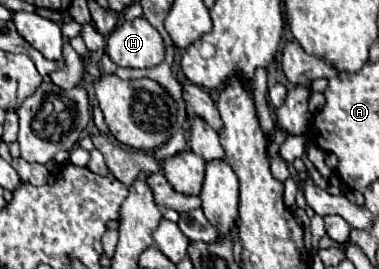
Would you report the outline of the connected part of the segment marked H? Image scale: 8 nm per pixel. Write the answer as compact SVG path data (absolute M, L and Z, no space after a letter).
M144 18L122 22L106 40L110 60L122 68L152 68L164 62L162 36Z

